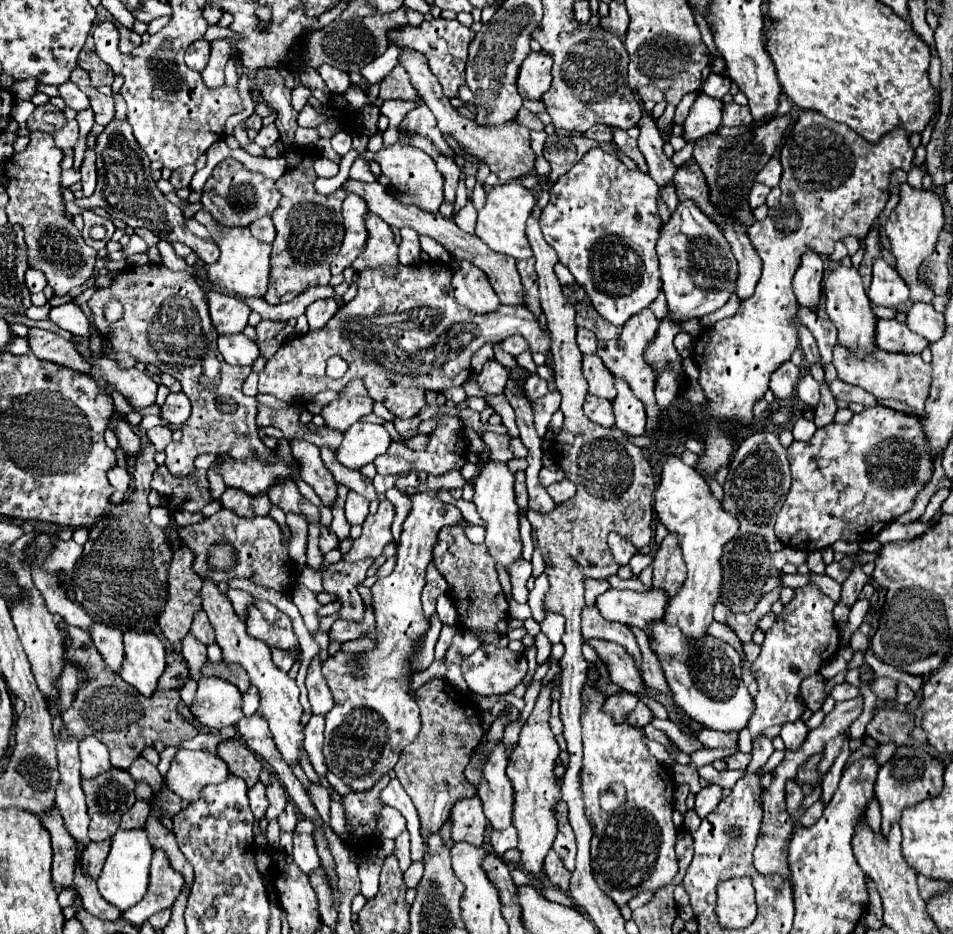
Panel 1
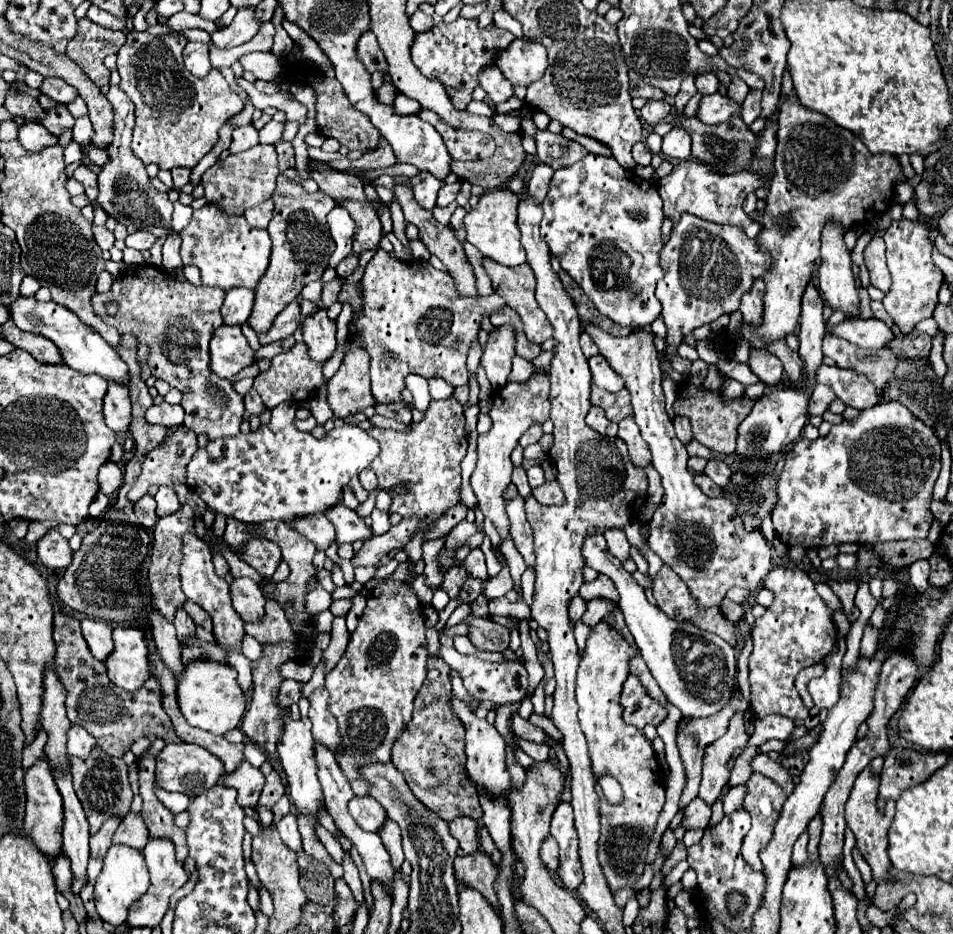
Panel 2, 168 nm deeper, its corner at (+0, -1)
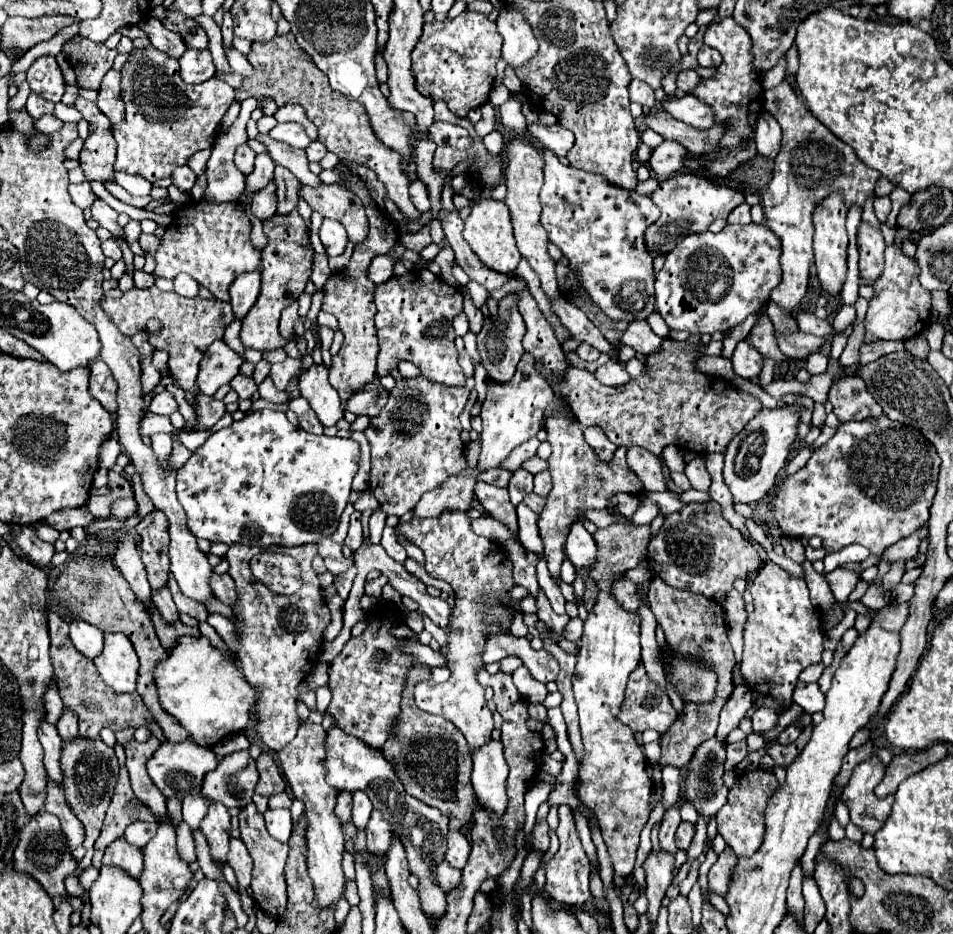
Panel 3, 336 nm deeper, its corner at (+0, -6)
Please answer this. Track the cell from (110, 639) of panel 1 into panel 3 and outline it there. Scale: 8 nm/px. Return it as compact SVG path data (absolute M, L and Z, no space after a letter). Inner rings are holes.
M70 620L70 640L78 652L82 652L86 658L96 658L102 652L104 646L104 634L96 626L84 622L84 620Z

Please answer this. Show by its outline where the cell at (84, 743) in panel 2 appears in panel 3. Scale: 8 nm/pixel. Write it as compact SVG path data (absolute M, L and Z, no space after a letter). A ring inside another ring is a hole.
M64 708L60 720L56 722L56 728L58 728L58 734L64 742L72 742L78 736L78 718L76 718L76 714L72 714L72 710Z

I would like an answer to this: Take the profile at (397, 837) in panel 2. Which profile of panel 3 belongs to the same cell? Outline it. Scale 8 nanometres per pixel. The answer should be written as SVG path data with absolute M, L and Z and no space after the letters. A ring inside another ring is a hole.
M372 810L368 826L366 826L366 836L368 836L368 850L386 854L390 842L392 842L392 828L380 814L380 810Z

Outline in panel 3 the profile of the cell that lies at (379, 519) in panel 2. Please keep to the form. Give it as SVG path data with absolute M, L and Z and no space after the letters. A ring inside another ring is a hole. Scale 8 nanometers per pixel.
M376 508L372 512L372 516L370 516L370 542L374 542L374 544L380 542L382 530L384 530L384 522L386 522L386 514L380 508Z

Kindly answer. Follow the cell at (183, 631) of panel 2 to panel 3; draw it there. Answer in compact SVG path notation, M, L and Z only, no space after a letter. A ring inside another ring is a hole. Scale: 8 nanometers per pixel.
M152 590L152 602L156 604L156 608L160 610L160 614L166 622L176 622L178 620L178 610L176 610L174 600L172 600L168 590Z

